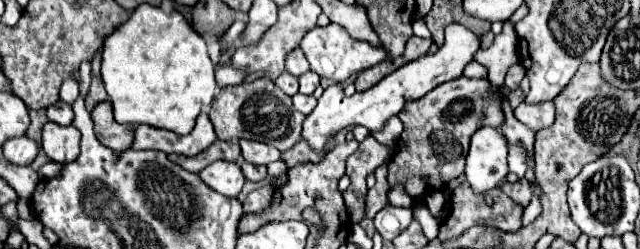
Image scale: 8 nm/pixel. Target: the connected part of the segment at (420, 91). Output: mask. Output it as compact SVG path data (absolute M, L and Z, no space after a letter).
M452 23L446 27L446 41L444 45L436 51L436 53L428 53L424 57L418 57L416 61L406 63L404 67L396 69L394 73L386 75L380 83L376 83L374 87L366 89L366 91L356 91L352 97L344 95L342 83L334 83L330 87L324 89L322 97L318 99L316 109L304 119L304 129L302 129L302 137L316 149L322 151L326 141L340 129L350 127L350 125L362 125L368 131L380 131L382 125L398 115L404 109L406 101L416 101L420 97L424 97L428 91L432 91L434 87L458 79L462 77L464 67L474 59L476 51L480 49L480 37L474 35L470 29L466 29L464 25Z

